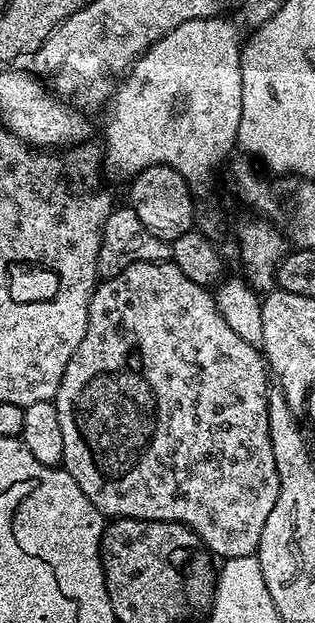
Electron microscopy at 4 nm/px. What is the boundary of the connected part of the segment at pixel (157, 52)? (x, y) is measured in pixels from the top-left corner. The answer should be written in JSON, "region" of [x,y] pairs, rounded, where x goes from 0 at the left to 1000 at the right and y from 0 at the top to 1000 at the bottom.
{"region":[[[679,27],[673,30],[622,30],[619,34],[581,34],[543,53],[530,53],[492,72],[479,72],[454,88],[444,88],[403,119],[368,135],[365,144],[352,154],[352,164],[343,167],[346,186],[333,191],[333,230],[327,228],[327,262],[359,281],[406,289],[441,279],[448,273],[473,266],[540,266],[543,271],[578,281],[613,310],[613,316],[635,331],[622,334],[622,363],[654,380],[679,387],[702,387],[714,377],[714,345],[702,340],[702,332],[676,326],[676,273],[724,252],[752,236],[752,215],[759,213],[759,188],[771,175],[771,117],[765,116],[765,79],[771,56],[752,51],[752,43],[727,30]]]}

